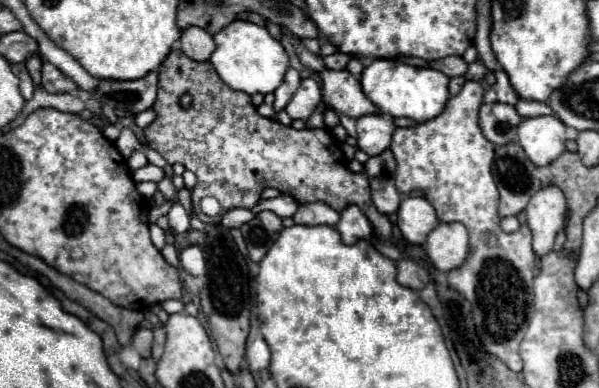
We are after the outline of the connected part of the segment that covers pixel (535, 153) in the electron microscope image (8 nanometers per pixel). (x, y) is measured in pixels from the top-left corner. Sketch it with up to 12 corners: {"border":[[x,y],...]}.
{"border":[[554,115],[524,119],[518,143],[534,165],[566,151]]}

